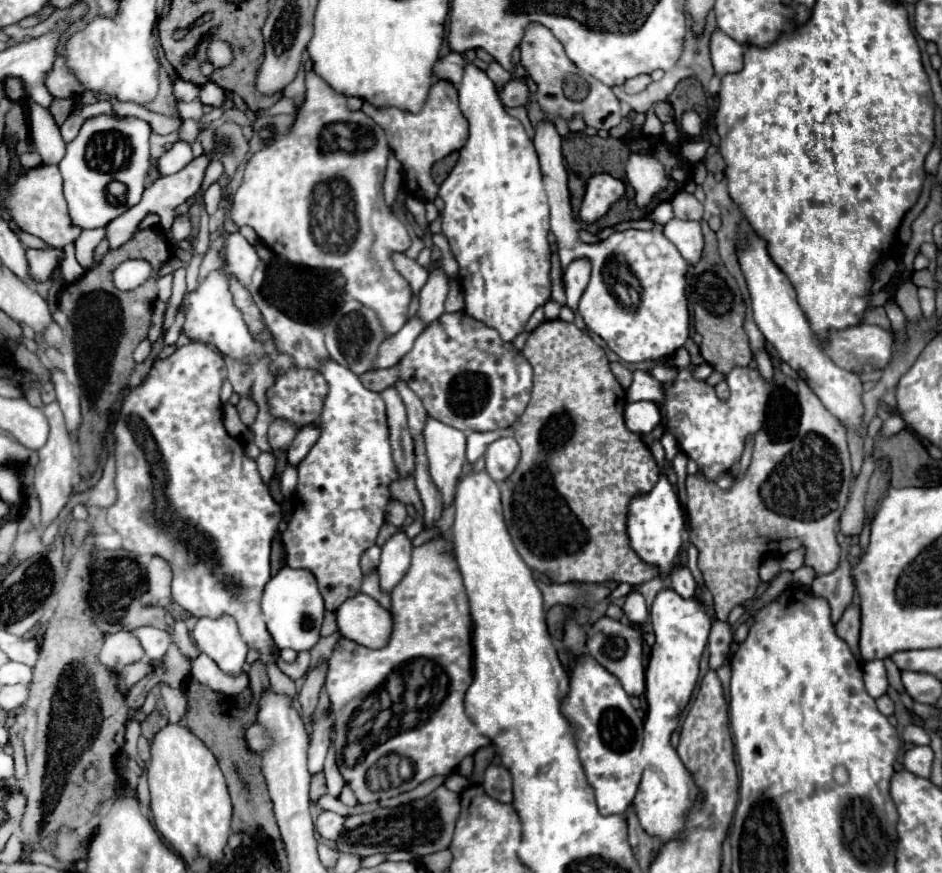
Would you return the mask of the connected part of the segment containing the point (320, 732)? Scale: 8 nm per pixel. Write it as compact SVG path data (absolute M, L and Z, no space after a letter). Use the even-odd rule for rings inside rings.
M325 713L321 721L313 725L313 731L309 735L309 773L321 773L325 755L329 749L329 733L331 733L331 715Z

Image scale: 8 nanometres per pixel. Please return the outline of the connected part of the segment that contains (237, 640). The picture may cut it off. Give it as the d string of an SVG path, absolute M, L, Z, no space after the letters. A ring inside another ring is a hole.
M201 617L193 629L193 639L199 651L207 653L221 671L233 677L243 673L249 647L243 641L233 617Z

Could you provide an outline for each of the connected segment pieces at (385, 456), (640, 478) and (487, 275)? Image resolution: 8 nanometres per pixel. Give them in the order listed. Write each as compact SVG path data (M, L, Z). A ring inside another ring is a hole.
M323 361L319 371L329 383L325 409L319 423L321 433L309 455L297 467L299 483L295 493L295 511L281 537L287 551L287 567L311 571L325 599L325 609L335 611L347 597L353 597L361 587L363 573L359 569L359 557L367 547L375 543L377 533L385 523L385 509L391 501L389 485L399 479L399 471L393 459L387 413L381 395L365 389L355 373L349 373L347 367L335 361Z
M561 319L543 321L527 339L525 359L533 367L533 393L525 413L513 425L513 437L521 447L521 461L511 477L499 483L501 503L509 535L523 561L545 573L553 583L629 583L639 585L657 575L629 547L625 533L627 503L633 493L649 491L661 467L649 447L625 427L625 389L615 379L605 351L575 323Z
M471 63L465 67L465 77L459 85L459 105L469 121L469 139L459 151L457 165L439 187L439 197L445 201L441 213L443 235L459 263L459 285L465 295L465 313L497 329L503 341L515 341L515 337L525 331L533 311L545 305L551 297L551 249L547 243L549 205L541 181L539 157L523 125L503 109L493 81Z

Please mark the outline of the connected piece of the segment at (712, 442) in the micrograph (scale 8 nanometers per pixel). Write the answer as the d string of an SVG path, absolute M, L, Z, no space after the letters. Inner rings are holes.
M737 367L727 377L731 395L723 403L717 399L715 389L705 381L693 379L687 369L679 369L677 381L665 387L665 425L675 435L679 447L687 457L695 459L701 473L715 481L721 473L727 473L735 461L739 461L745 437L755 435L765 419L765 405L769 389L773 387L767 381L761 381L761 375L751 367Z

